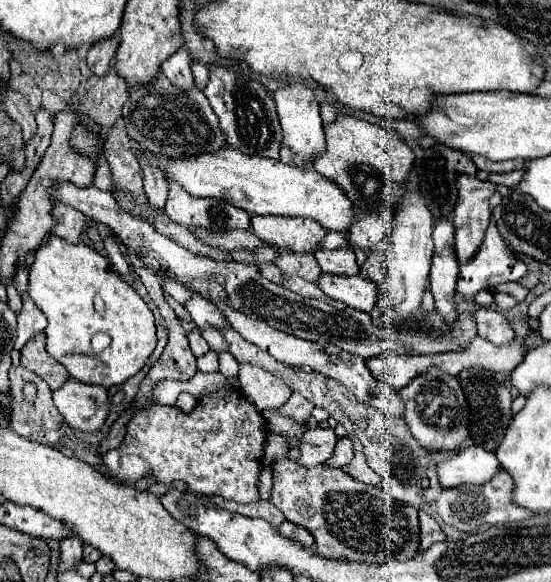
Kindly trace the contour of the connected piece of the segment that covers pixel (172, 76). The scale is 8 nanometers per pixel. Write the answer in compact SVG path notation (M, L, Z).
M180 47L172 57L162 63L162 73L180 89L190 89L194 85L194 77L190 71L190 51L188 47Z

